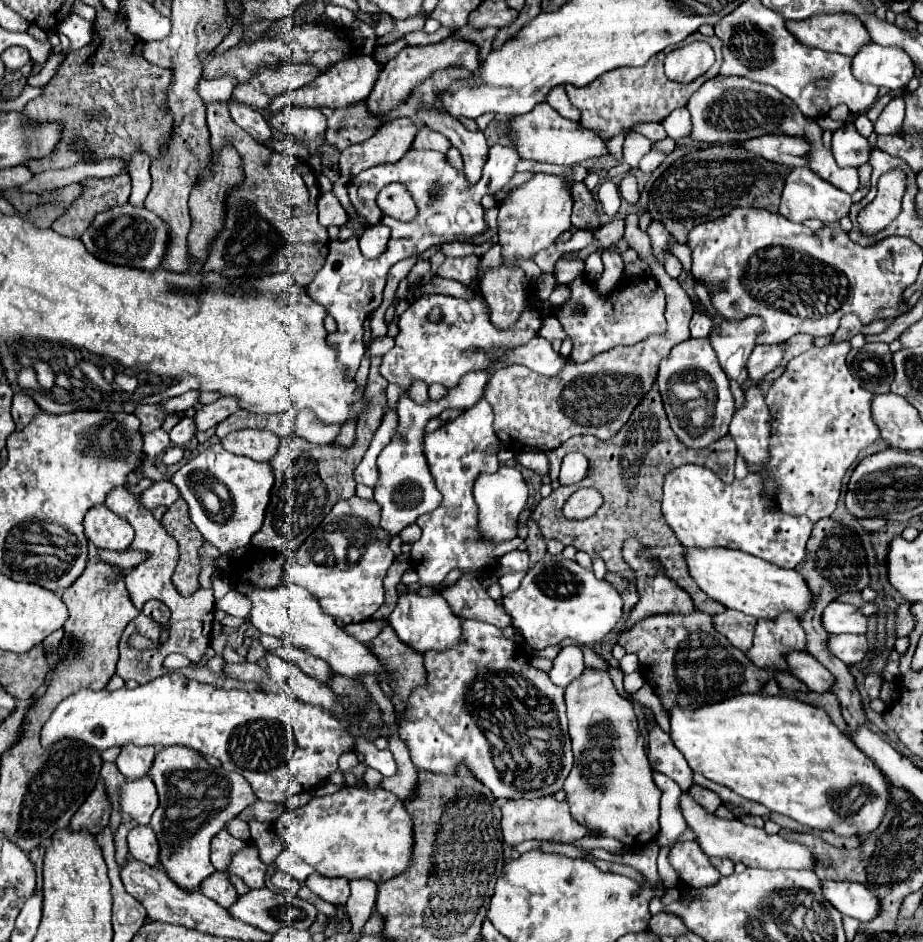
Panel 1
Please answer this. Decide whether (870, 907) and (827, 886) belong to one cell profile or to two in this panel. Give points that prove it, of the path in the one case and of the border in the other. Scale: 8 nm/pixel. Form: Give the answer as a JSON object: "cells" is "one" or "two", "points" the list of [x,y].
{"cells":"one","points":[[846,904]]}

